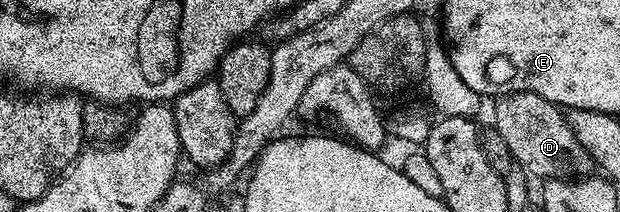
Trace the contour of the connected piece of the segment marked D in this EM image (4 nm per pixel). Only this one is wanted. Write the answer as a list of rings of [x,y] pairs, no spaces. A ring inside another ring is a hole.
[[[535,92],[503,94],[496,102],[492,125],[510,148],[514,163],[526,175],[534,174],[540,180],[569,180],[574,176],[589,176],[594,173],[593,157],[585,151],[583,144],[579,144],[579,140],[575,140],[575,132],[571,132],[569,119],[562,107],[543,100],[543,96],[535,96]]]

